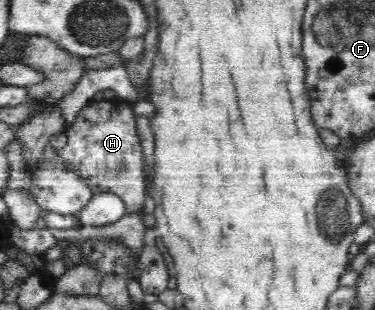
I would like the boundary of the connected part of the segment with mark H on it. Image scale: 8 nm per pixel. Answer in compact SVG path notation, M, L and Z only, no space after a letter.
M119 96L81 105L63 132L65 146L57 152L62 166L76 174L94 194L113 192L123 197L128 214L143 211L148 186L145 149L137 132L138 116L133 105Z

